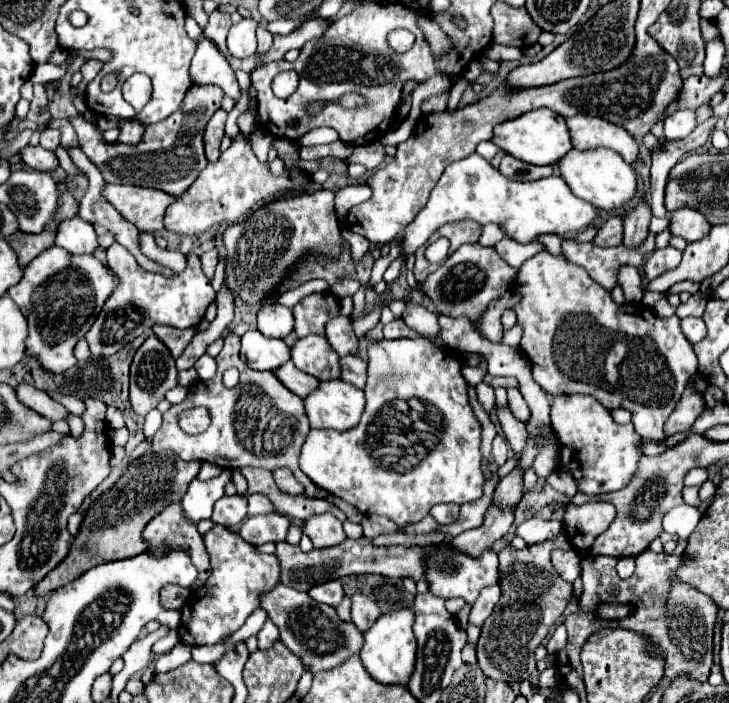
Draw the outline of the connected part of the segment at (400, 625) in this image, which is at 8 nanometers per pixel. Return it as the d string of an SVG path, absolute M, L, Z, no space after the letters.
M397 609L383 613L365 633L363 633L363 647L361 647L361 661L363 667L375 681L379 683L407 683L415 665L415 649L417 641L413 635L415 613L411 609Z

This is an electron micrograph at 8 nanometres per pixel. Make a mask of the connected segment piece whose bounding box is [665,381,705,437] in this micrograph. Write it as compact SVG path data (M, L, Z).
M689 381L681 401L675 405L675 411L669 415L669 419L665 423L667 437L681 433L681 431L689 431L703 409L705 409L705 399L701 393L691 389L691 381Z

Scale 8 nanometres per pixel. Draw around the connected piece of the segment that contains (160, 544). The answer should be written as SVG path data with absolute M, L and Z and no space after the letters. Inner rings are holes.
M175 503L163 509L163 513L159 513L159 517L155 517L147 525L143 535L149 541L149 549L153 549L155 553L165 553L175 545L191 553L191 561L198 571L197 582L191 586L192 591L202 586L209 578L212 572L209 555L205 551L205 545L197 527L187 523L187 519L183 519L181 503Z

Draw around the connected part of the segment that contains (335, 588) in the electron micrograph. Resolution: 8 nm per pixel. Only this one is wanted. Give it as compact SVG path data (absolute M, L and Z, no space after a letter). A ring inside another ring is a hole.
M327 581L327 583L321 583L321 585L315 585L309 595L319 601L319 603L325 603L325 605L331 605L331 607L337 607L345 593L343 593L343 587L341 587L341 581Z

